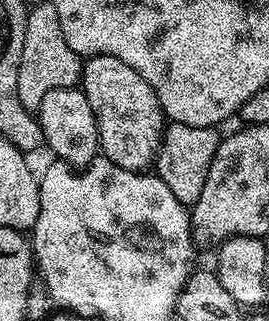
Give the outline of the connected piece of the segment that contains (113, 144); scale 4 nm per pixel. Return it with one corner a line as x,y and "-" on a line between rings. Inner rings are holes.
89,56
82,64
80,84
90,102
90,110
94,110
103,159
114,162
131,172
144,172
151,169
160,150
160,139
165,135
166,117
150,82
146,82
146,78
138,74
138,70
126,66
126,62
118,62
118,58

